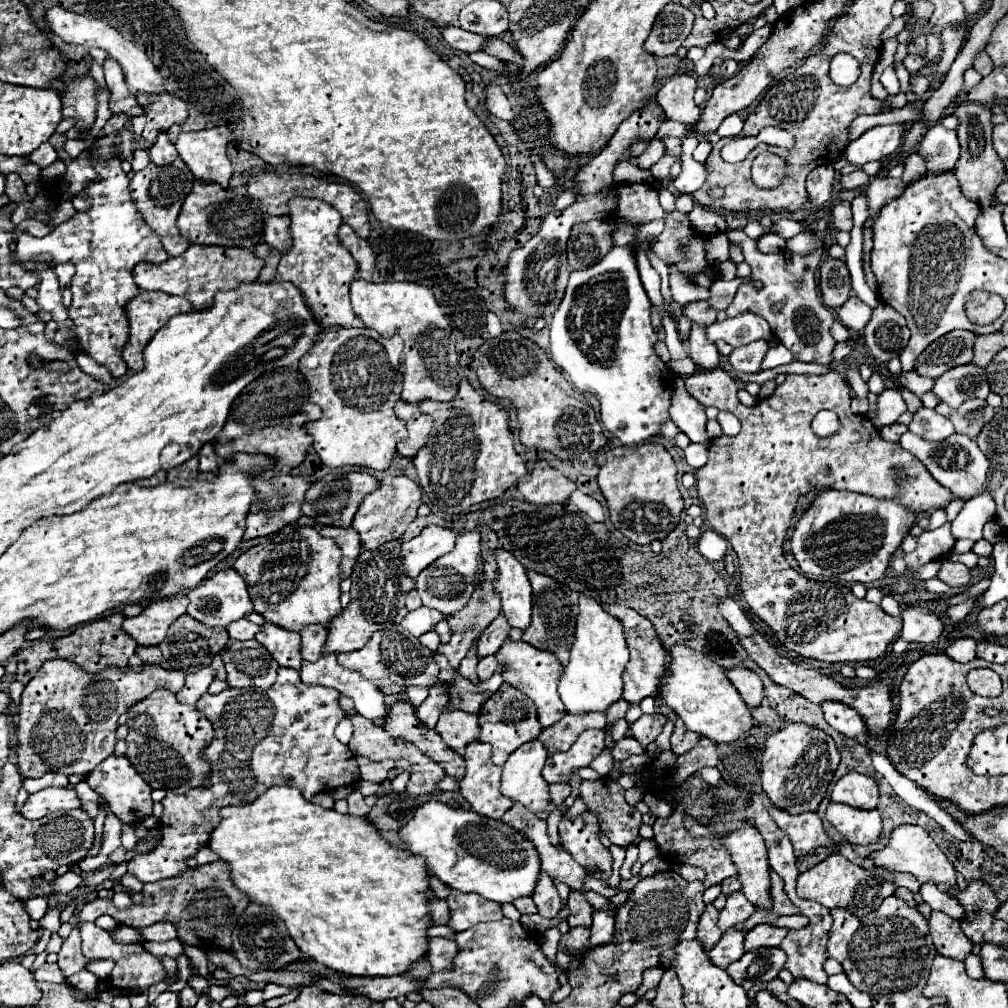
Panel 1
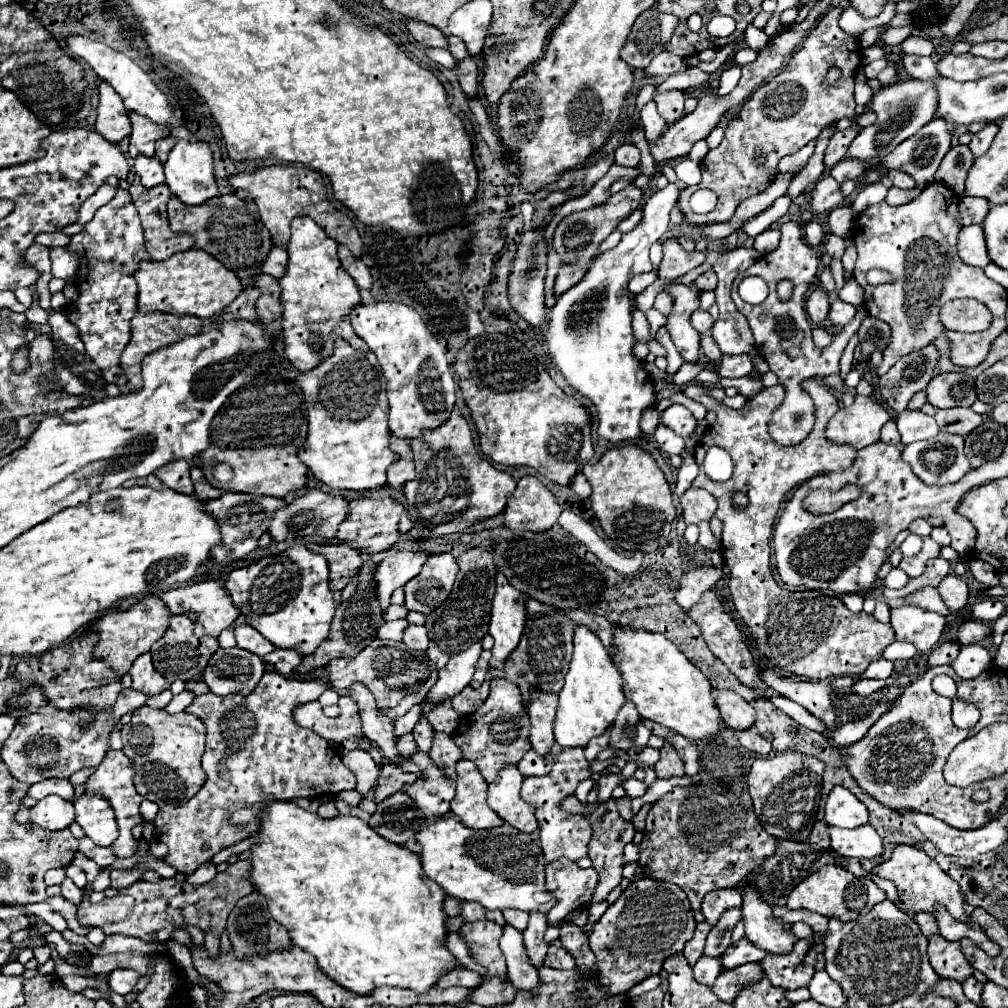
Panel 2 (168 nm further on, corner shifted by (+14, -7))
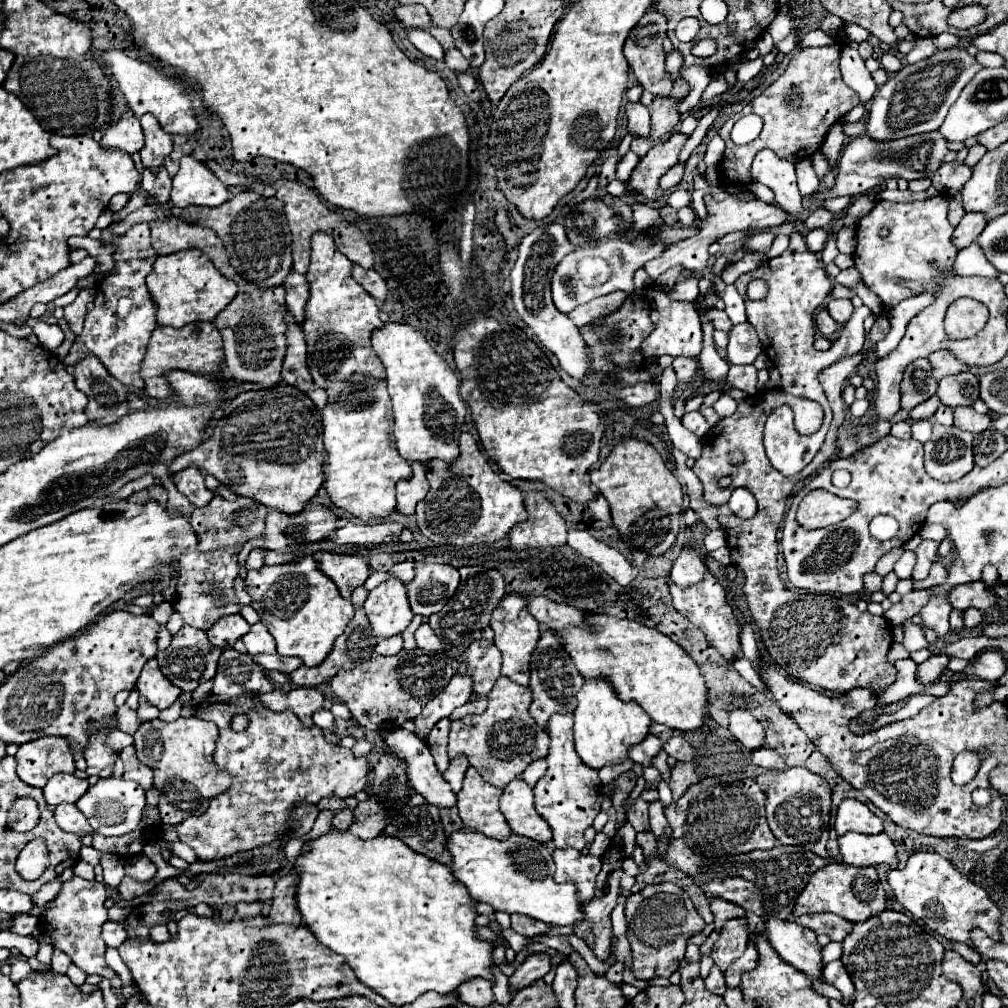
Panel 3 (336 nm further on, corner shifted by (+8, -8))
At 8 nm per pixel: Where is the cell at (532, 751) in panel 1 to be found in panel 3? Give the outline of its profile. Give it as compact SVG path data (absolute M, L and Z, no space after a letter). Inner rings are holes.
M514 779L504 787L504 793L500 797L500 811L514 833L530 837L534 841L552 839L550 827L534 811L534 795L524 779Z

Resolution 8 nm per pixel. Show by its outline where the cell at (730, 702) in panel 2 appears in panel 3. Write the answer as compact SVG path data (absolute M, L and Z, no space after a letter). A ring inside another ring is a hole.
M732 709L730 711L730 725L728 725L728 729L732 731L732 735L748 751L754 751L754 749L764 745L764 727L746 709Z

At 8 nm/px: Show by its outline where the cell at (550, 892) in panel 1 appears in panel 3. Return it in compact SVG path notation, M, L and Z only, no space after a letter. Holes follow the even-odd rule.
M532 953L510 977L510 987L512 989L528 987L532 981L542 979L550 971L550 967L552 965L550 965L550 955L548 953Z

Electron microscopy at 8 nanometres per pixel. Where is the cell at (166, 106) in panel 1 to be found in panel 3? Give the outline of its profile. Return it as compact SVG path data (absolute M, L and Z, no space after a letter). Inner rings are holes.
M142 115L140 123L142 123L142 129L144 129L144 137L146 137L146 145L140 151L142 163L148 169L156 169L170 155L170 151L172 151L172 137L170 137L170 133L166 133L158 125L158 121L152 115Z

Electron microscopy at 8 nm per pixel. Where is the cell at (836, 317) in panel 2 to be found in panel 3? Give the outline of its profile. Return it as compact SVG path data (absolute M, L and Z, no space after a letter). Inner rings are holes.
M830 299L828 303L826 303L826 309L828 309L828 313L834 317L834 321L836 323L846 323L850 317L852 317L852 313L854 313L854 307L852 307L852 303L850 303L850 299Z

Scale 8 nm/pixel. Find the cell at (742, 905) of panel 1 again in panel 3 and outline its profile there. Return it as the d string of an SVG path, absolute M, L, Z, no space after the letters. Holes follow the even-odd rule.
M746 917L728 919L724 923L720 937L712 949L712 959L722 971L726 971L726 967L744 953L748 945L748 935L750 935L750 927Z

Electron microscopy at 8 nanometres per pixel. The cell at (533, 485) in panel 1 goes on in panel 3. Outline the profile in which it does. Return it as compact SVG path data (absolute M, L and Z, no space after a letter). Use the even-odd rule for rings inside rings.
M542 491L530 493L526 497L526 511L528 519L508 533L510 545L514 549L542 549L566 543L566 521Z

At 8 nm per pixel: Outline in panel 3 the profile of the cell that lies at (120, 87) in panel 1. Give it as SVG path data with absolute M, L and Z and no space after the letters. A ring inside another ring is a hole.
M126 109L118 121L110 123L110 127L102 135L100 145L122 149L128 155L132 155L144 147L144 133L142 133L140 121L138 121L138 117L134 117L132 109Z

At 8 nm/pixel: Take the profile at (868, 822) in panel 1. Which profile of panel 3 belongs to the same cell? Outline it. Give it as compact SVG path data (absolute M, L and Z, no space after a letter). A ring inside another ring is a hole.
M844 833L842 837L838 837L838 843L840 843L840 855L848 865L856 867L880 865L880 863L886 863L890 867L898 865L894 843L886 833L870 837L862 833Z

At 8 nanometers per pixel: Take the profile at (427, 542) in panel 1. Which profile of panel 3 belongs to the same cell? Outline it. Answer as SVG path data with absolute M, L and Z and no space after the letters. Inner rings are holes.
M394 575L368 593L364 611L370 619L372 633L380 639L402 633L414 615L408 605L406 585Z

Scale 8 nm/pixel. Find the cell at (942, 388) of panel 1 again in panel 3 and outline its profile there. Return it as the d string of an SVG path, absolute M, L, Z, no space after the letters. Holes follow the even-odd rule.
M958 373L944 377L938 383L940 401L948 407L972 407L978 399L978 377L972 373Z

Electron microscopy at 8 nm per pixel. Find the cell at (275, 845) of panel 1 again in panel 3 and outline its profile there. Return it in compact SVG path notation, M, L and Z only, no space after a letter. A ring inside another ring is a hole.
M330 827L328 833L306 841L304 847L310 849L302 849L292 865L292 871L298 875L296 907L302 915L302 923L320 945L346 959L346 965L350 965L358 981L374 989L386 1001L404 1005L426 991L440 995L454 993L462 981L472 977L494 979L490 973L494 965L494 945L474 937L474 901L466 887L452 877L450 867L430 861L396 837L382 833L370 841L362 841L350 835L350 831Z

